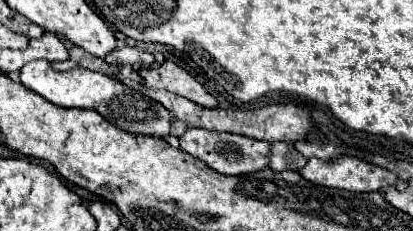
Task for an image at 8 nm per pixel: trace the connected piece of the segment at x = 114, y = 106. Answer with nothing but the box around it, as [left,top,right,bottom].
[20,61,170,137]

